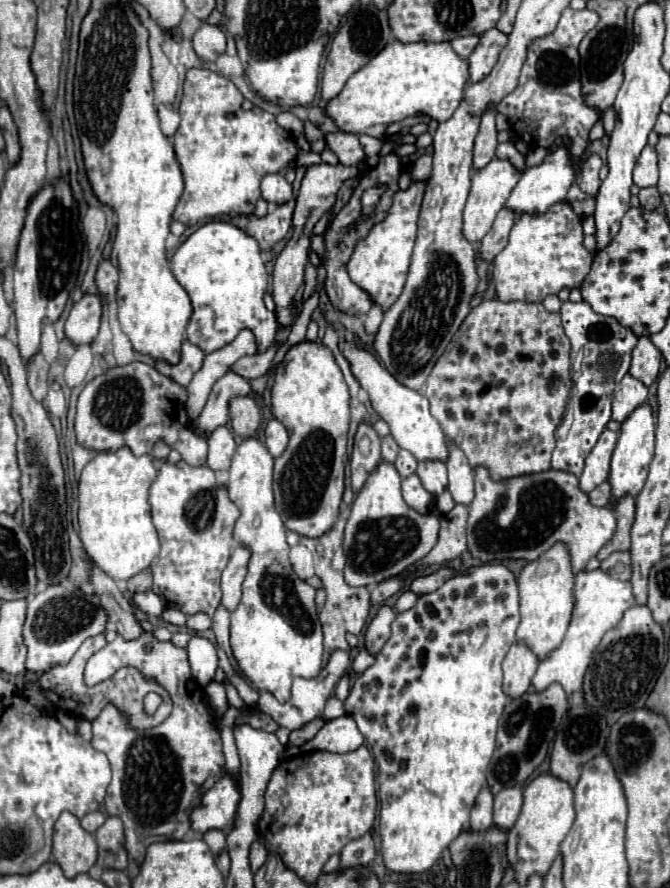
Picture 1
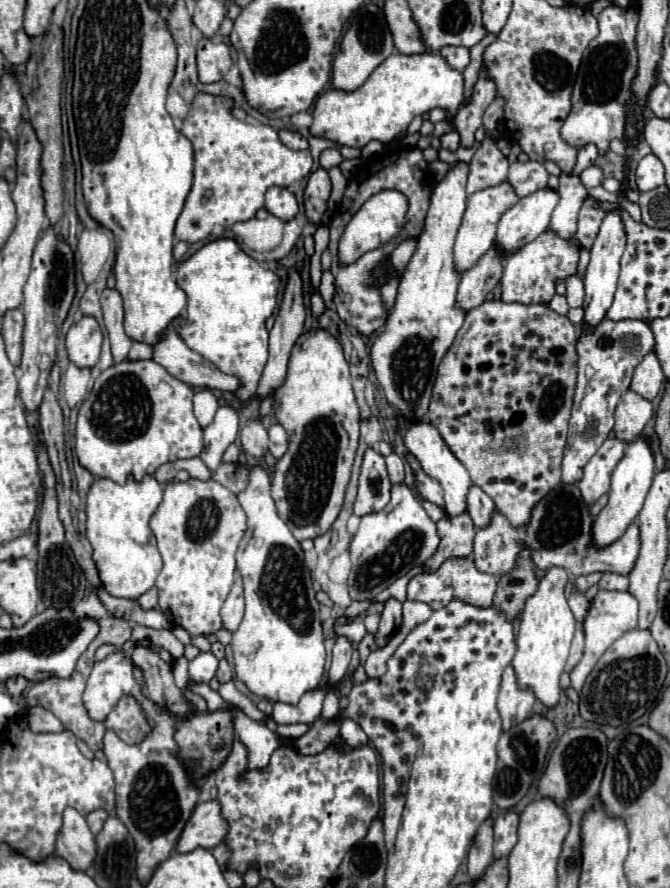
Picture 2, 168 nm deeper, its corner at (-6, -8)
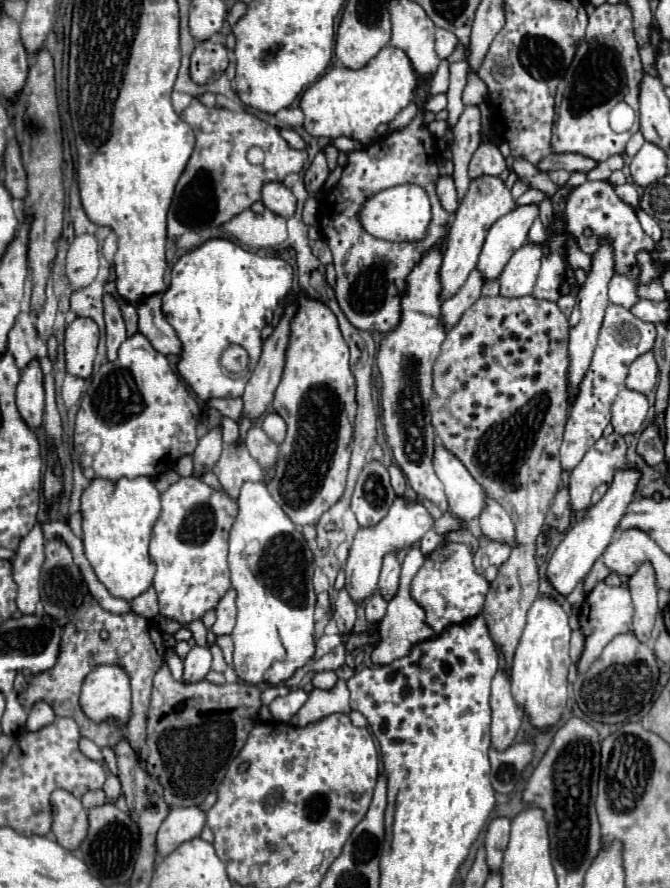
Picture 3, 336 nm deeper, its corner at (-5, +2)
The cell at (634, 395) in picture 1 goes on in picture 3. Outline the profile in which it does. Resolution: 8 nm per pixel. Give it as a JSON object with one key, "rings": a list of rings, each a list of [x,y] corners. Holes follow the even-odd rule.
{"rings":[[[622,389],[612,405],[612,427],[616,433],[636,433],[648,413],[648,399],[644,393]]]}

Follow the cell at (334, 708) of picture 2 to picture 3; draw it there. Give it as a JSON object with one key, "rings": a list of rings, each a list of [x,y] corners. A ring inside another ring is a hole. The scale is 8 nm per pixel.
{"rings":[[[320,671],[314,675],[314,687],[316,689],[324,689],[324,691],[330,691],[334,685],[336,685],[338,677],[334,671]]]}

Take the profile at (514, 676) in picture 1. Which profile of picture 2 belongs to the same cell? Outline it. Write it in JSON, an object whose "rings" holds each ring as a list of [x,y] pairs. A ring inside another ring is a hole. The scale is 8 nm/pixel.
{"rings":[[[505,667],[501,689],[499,689],[499,699],[497,699],[497,709],[503,721],[503,731],[509,731],[509,727],[525,721],[531,715],[533,703],[535,703],[533,693],[521,691],[517,687],[513,667]]]}

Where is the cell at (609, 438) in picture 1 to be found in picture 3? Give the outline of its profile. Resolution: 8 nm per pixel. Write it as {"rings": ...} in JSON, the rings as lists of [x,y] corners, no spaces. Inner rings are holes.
{"rings":[[[612,433],[608,437],[600,437],[596,441],[596,445],[584,455],[584,459],[576,465],[576,469],[570,473],[570,481],[568,481],[568,489],[570,489],[570,501],[572,501],[572,509],[574,511],[584,511],[590,507],[590,495],[592,491],[602,485],[602,483],[610,483],[614,469],[624,467],[626,465],[626,443],[624,437],[618,433]]]}

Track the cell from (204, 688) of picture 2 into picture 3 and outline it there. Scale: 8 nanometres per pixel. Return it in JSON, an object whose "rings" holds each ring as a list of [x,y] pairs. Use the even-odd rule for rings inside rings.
{"rings":[[[168,649],[168,653],[166,653],[166,663],[168,663],[170,671],[172,671],[172,677],[174,677],[176,681],[182,681],[184,667],[182,667],[182,659],[174,653],[174,649]]]}

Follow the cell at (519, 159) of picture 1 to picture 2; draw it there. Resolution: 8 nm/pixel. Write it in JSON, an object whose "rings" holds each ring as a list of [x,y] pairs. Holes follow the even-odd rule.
{"rings":[[[515,161],[509,167],[507,181],[517,191],[519,197],[525,197],[525,195],[531,195],[533,191],[539,191],[541,187],[545,187],[547,179],[549,179],[549,173],[543,167],[543,163],[539,163],[539,161],[527,161],[527,163]]]}

